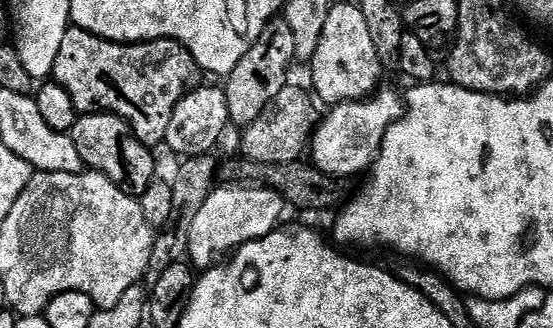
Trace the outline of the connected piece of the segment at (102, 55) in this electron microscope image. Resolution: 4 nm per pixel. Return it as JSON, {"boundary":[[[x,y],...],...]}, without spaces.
{"boundary":[[[71,27],[64,35],[64,43],[60,43],[52,77],[72,95],[79,114],[115,113],[130,124],[140,143],[157,147],[165,142],[176,103],[195,88],[200,70],[178,41],[123,43]]]}

